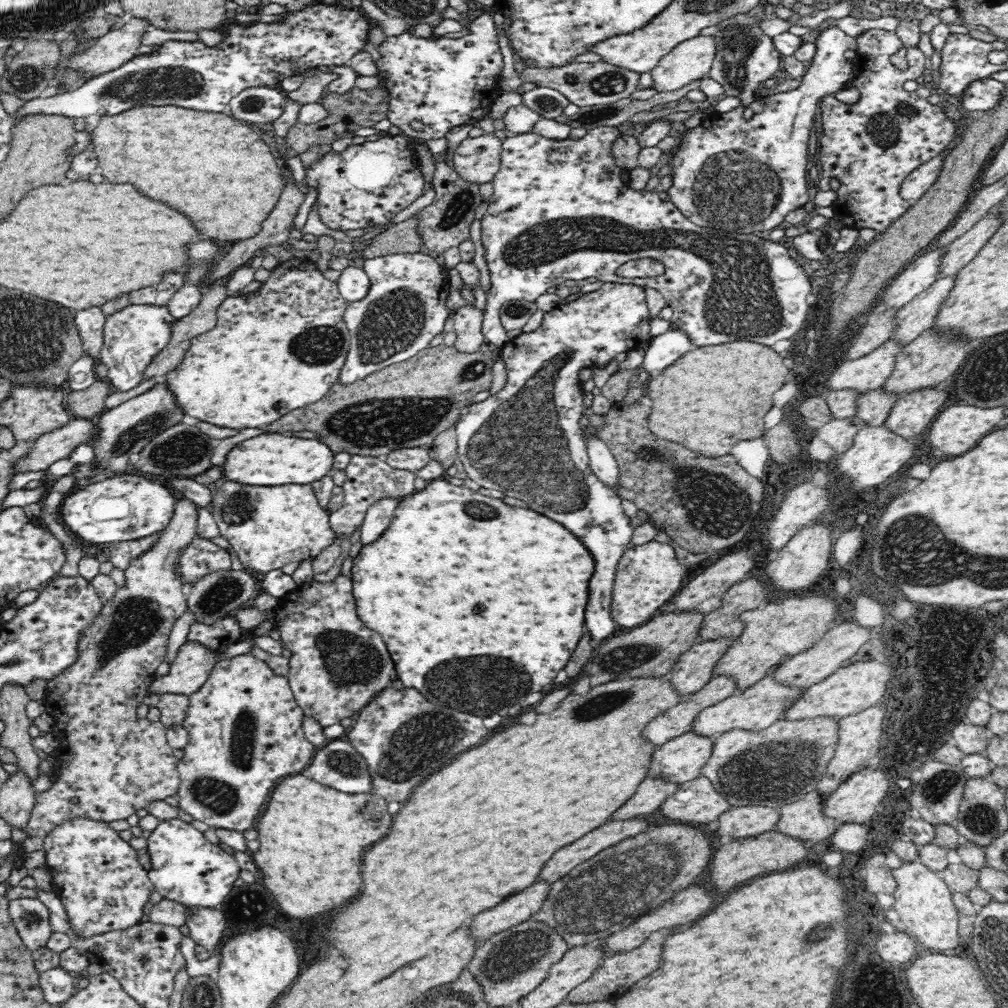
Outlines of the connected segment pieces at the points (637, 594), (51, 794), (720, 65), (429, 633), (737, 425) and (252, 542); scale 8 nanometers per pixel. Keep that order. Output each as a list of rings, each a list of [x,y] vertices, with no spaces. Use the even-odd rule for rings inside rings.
[[[652,539],[641,545],[628,547],[620,559],[612,594],[612,616],[618,622],[619,629],[633,629],[657,614],[659,608],[666,605],[682,588],[686,574],[687,566],[678,561],[675,550],[669,543]]]
[[[183,498],[174,506],[168,526],[150,550],[132,558],[124,570],[124,584],[117,586],[116,594],[102,601],[100,615],[80,634],[78,656],[70,667],[46,680],[44,708],[54,718],[52,734],[60,745],[51,756],[52,786],[35,793],[35,804],[28,825],[29,837],[46,837],[58,824],[77,817],[104,821],[127,820],[150,803],[176,797],[180,781],[177,764],[179,758],[167,743],[166,728],[161,721],[140,719],[136,713],[148,696],[151,682],[157,678],[156,668],[164,662],[170,629],[187,612],[186,586],[179,574],[179,556],[197,536],[197,509],[192,501]]]
[[[720,24],[706,26],[697,35],[713,36],[717,40],[717,51],[712,62],[708,76],[721,84],[723,95],[738,98],[745,109],[742,117],[750,120],[754,116],[754,111],[748,105],[756,98],[756,92],[761,88],[766,80],[772,76],[778,76],[777,70],[780,68],[781,57],[772,39],[762,35],[760,27],[748,27],[741,29],[724,29]]]
[[[448,477],[434,479],[422,490],[404,496],[396,507],[394,520],[384,530],[384,534],[374,544],[364,546],[360,554],[353,558],[353,562],[350,572],[360,620],[366,628],[382,634],[392,654],[393,663],[396,664],[396,676],[404,686],[420,691],[436,705],[450,706],[471,715],[481,716],[483,719],[492,714],[500,714],[503,718],[508,714],[518,714],[524,708],[526,696],[529,705],[543,698],[540,692],[544,690],[544,686],[554,682],[558,670],[566,666],[578,640],[584,636],[584,610],[588,602],[588,580],[594,572],[594,560],[590,552],[582,546],[582,542],[576,536],[568,534],[568,530],[564,530],[562,524],[558,524],[556,520],[540,516],[534,510],[508,506],[502,499],[482,495],[463,484],[454,485],[448,481]],[[548,560],[550,576],[534,576],[532,570],[542,570],[544,566],[548,570]]]
[[[735,341],[709,347],[695,347],[660,375],[642,377],[646,379],[647,398],[651,401],[652,408],[646,418],[649,429],[658,438],[680,442],[686,448],[702,452],[710,458],[730,454],[732,446],[740,440],[752,440],[764,434],[762,418],[772,408],[772,394],[782,386],[788,372],[790,370],[788,366],[784,366],[781,354],[776,354],[771,347],[754,342]]]
[[[226,481],[212,495],[209,508],[220,537],[228,541],[246,569],[265,573],[290,562],[307,562],[336,542],[336,532],[329,523],[330,512],[320,506],[310,483],[258,488]]]

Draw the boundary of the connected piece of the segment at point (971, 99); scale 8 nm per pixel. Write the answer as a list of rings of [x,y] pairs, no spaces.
[[[991,77],[980,78],[970,82],[966,90],[956,98],[957,106],[966,110],[990,110],[1002,100],[1006,85]]]

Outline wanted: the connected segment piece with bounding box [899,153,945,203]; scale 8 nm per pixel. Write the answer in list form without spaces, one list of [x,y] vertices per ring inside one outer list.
[[[940,153],[910,172],[899,188],[899,195],[902,199],[912,203],[917,201],[938,178],[944,157],[945,154]]]

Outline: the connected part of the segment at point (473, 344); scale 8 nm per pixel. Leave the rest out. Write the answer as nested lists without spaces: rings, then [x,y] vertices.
[[[468,303],[451,310],[450,317],[454,322],[456,331],[455,348],[460,352],[476,352],[480,346],[485,343],[484,336],[481,332],[482,327],[482,310],[474,303]]]

